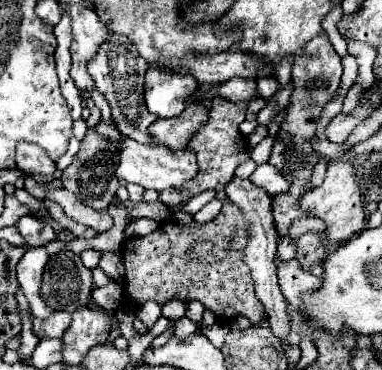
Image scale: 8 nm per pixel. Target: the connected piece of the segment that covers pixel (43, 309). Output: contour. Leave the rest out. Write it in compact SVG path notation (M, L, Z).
M37 247L37 249L27 249L25 255L21 257L21 261L17 263L17 279L19 279L21 289L31 305L33 317L39 317L39 319L45 319L53 313L47 309L45 301L39 295L41 275L43 275L43 267L47 265L47 261L49 259L47 259L45 247Z

